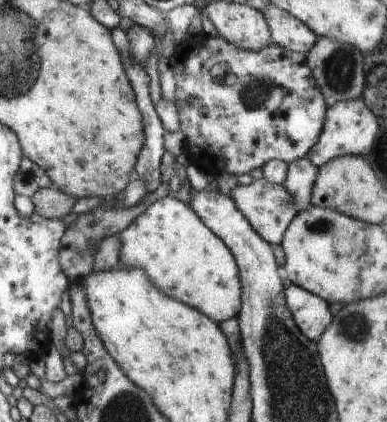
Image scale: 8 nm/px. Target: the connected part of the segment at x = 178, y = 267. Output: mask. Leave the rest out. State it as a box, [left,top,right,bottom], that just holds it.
[119,196,242,324]

